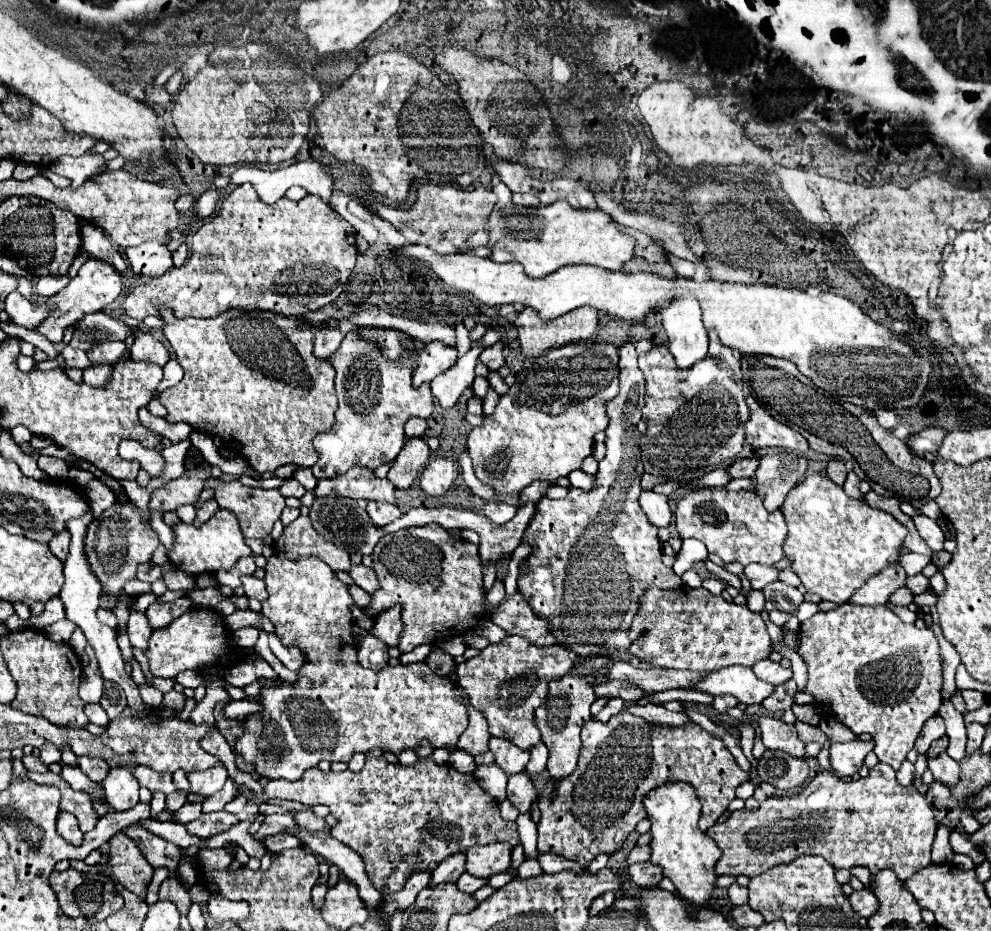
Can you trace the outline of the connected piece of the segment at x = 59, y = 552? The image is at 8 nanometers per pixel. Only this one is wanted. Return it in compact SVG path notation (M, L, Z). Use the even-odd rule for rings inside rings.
M66 530L58 532L58 536L54 536L48 544L50 544L50 550L54 552L54 556L58 556L60 560L66 560L68 544L70 544L70 532L66 532Z

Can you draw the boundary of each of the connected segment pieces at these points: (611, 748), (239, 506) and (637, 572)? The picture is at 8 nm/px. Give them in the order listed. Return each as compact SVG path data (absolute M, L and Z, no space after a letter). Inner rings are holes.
M622 710L608 722L588 720L582 728L582 750L578 768L558 780L544 784L538 800L542 818L538 824L538 850L576 860L586 868L598 854L616 852L640 820L646 818L642 804L650 788L666 782L688 782L694 786L702 811L698 826L706 832L736 798L736 788L750 776L736 764L726 744L690 722L686 728L658 728Z
M212 480L212 482L206 482L206 488L214 488L216 490L214 498L218 500L220 508L234 512L234 516L238 518L238 524L240 524L240 528L242 528L242 532L244 532L246 538L264 538L264 536L268 536L272 532L274 522L280 518L284 506L286 506L284 496L278 490L250 488L250 486L240 484L238 480L236 482Z
M650 340L626 342L620 346L620 392L614 400L606 404L610 414L610 424L606 428L606 456L600 460L600 470L596 474L596 486L590 492L572 488L562 500L542 498L538 502L536 516L524 532L524 540L530 542L532 554L524 560L530 566L528 574L520 572L518 590L534 608L534 614L550 622L552 634L562 646L570 646L580 658L590 658L598 654L612 654L630 648L628 628L638 612L640 596L656 586L662 590L678 588L682 584L680 576L662 562L662 542L658 538L658 528L646 518L638 504L642 492L640 478L644 474L640 462L640 438L636 424L642 420L644 408L644 376L638 368L640 352L652 348Z

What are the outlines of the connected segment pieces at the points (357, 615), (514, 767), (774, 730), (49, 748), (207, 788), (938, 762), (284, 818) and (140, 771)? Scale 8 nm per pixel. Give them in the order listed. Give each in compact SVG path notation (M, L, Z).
M352 605L351 614L352 614L353 621L359 627L365 629L366 631L369 631L372 629L372 626L374 625L373 619L368 618L360 607L356 605Z
M490 738L490 752L496 756L496 764L508 774L518 774L526 768L530 760L530 752L522 752L516 744L510 744L510 740L498 740Z
M762 716L760 718L760 732L762 732L762 742L770 750L784 750L792 756L804 758L804 742L798 738L794 724L786 724L776 716Z
M44 744L40 748L40 760L48 766L48 764L54 764L54 762L60 762L60 750L54 748L52 744Z
M222 762L214 768L188 774L192 792L200 794L200 796L212 796L214 792L218 792L224 786L226 778L228 778L228 772L226 772L226 766Z
M942 752L936 758L930 758L928 768L932 770L934 778L942 784L956 784L958 776L960 776L960 764L954 762L946 752Z
M270 814L265 817L264 823L254 834L255 839L262 841L264 837L278 833L289 833L296 835L298 825L294 818L288 814Z
M136 766L134 768L134 778L140 782L140 786L148 788L150 792L172 794L176 790L170 772L154 772L152 768L138 768Z

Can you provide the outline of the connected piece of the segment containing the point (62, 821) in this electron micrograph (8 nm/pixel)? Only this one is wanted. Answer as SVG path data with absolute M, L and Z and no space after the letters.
M60 812L58 814L58 820L56 820L56 830L58 834L72 846L78 846L82 844L82 832L78 828L78 822L74 820L74 816L70 816L68 812Z

